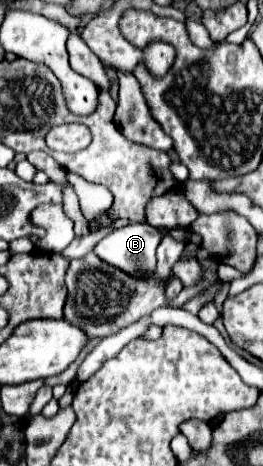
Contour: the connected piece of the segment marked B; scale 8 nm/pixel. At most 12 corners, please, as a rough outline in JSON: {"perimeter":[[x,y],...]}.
{"perimeter":[[122,222],[94,252],[132,276],[150,276],[164,234]]}

